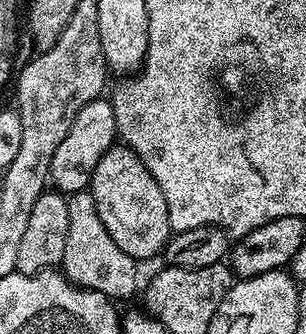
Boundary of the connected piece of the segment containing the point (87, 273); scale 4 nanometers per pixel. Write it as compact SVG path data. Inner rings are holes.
M91 190L71 192L67 196L70 213L70 229L66 229L66 253L62 264L62 273L77 287L85 287L88 291L97 291L107 295L113 301L121 301L136 291L137 260L131 259L106 233L106 225L98 217L98 209L94 205Z

